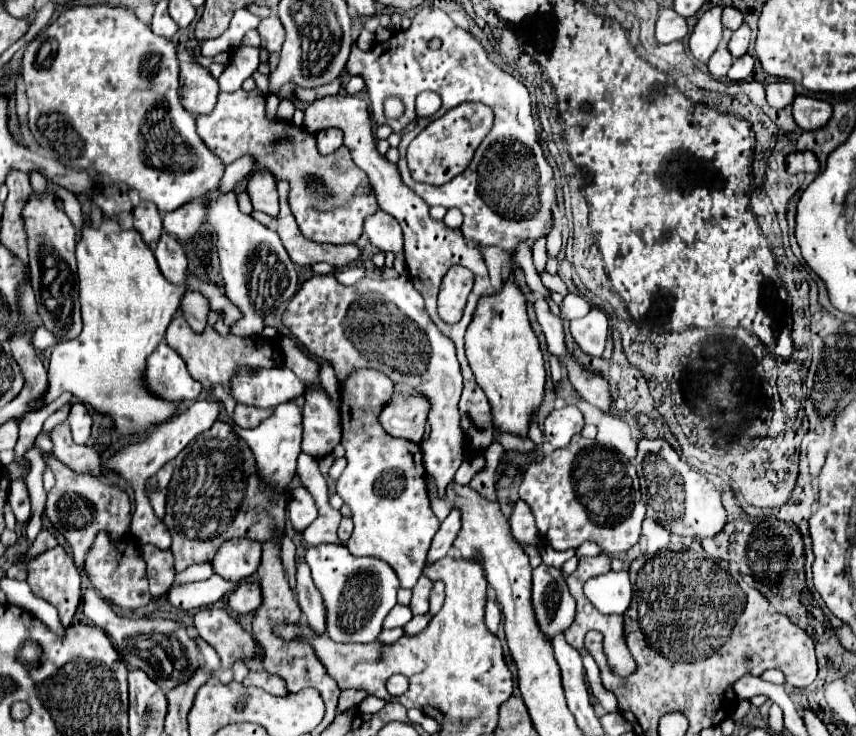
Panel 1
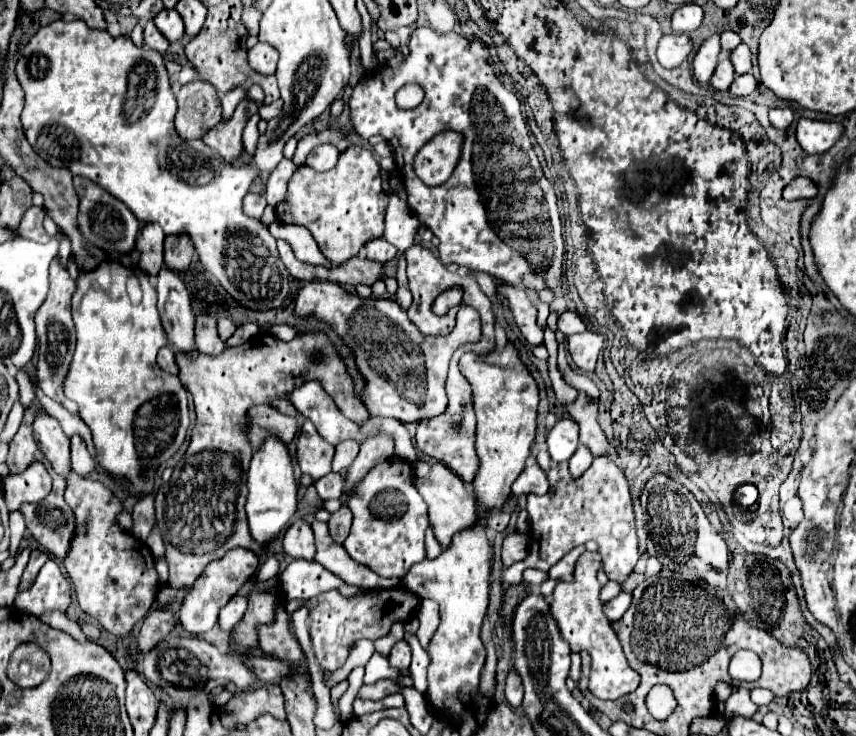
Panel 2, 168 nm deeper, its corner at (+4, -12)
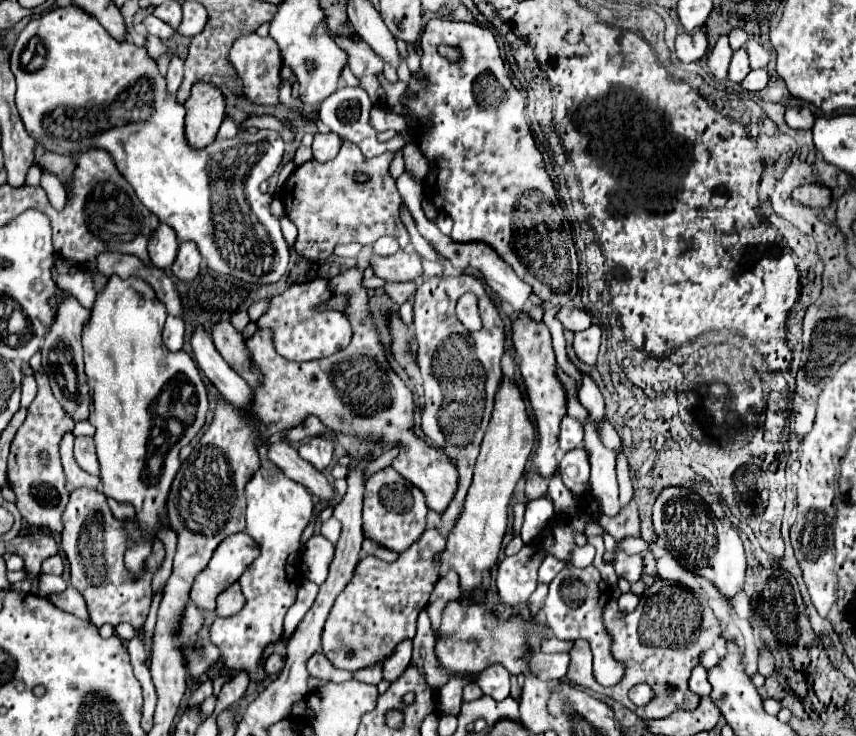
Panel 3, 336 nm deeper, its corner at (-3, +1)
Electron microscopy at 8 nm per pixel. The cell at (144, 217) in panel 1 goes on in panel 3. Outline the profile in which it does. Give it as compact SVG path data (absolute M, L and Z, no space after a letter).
M162 224L150 236L150 242L148 242L148 254L150 254L152 264L160 270L166 270L168 266L172 266L176 252L178 252L178 246L180 246L180 242L178 242L174 230L170 230L170 226Z

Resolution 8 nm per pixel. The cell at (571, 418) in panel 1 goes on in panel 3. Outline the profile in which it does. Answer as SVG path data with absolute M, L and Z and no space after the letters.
M566 416L560 426L560 450L570 452L570 450L582 446L582 438L584 438L582 424L576 422L574 418Z

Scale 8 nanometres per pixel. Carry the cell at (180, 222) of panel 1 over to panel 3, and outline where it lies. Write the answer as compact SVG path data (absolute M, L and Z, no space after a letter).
M182 242L178 248L176 262L172 264L172 274L182 282L192 282L198 276L202 256L196 250L194 242Z

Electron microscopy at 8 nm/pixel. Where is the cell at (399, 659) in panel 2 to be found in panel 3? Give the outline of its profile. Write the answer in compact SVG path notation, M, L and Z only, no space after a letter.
M412 642L398 644L394 654L390 658L386 658L382 664L384 680L388 680L388 682L398 680L404 674L404 670L410 666L410 658L412 658Z

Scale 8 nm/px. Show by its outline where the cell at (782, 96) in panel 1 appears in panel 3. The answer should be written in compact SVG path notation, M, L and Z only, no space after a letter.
M788 108L786 110L786 124L794 130L812 130L814 114L808 108Z

